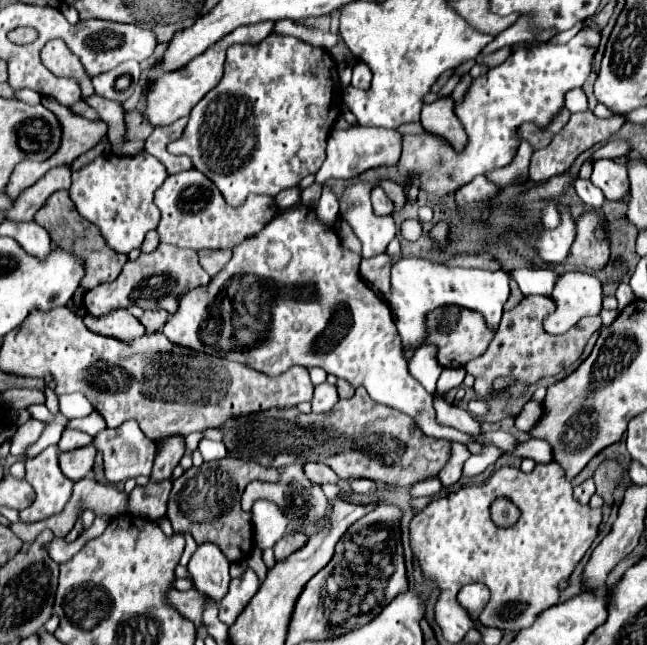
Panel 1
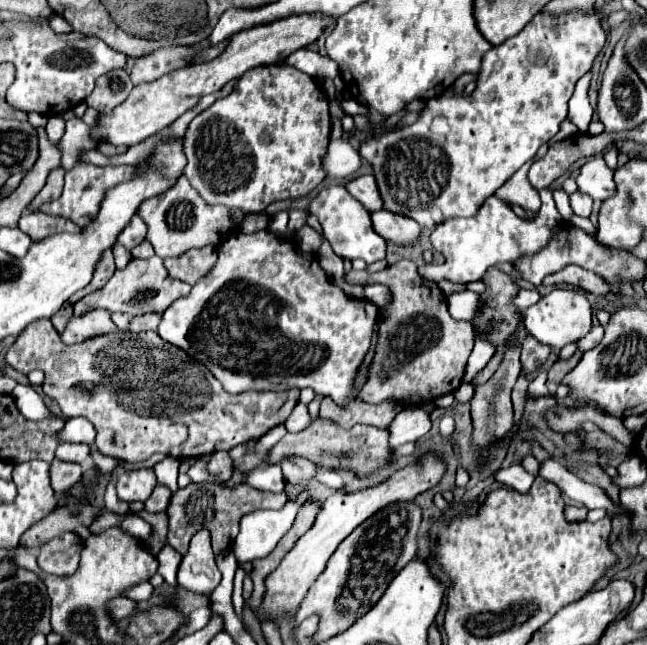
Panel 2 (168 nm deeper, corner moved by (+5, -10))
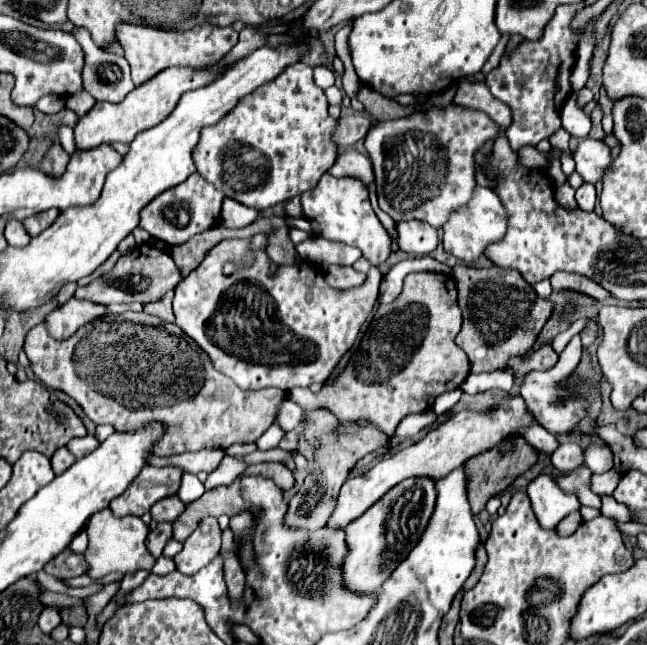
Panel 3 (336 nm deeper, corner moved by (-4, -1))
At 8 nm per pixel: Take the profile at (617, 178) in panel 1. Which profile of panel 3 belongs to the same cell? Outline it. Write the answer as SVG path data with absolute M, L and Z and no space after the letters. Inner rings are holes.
M585 137L577 145L577 149L573 151L573 159L575 159L575 171L587 183L597 183L603 177L605 169L609 169L611 165L609 147L591 137Z

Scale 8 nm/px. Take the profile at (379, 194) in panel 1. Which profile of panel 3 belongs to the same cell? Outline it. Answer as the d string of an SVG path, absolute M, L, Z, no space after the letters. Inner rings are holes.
M403 221L397 225L399 247L409 255L427 255L435 251L439 243L439 233L423 221Z

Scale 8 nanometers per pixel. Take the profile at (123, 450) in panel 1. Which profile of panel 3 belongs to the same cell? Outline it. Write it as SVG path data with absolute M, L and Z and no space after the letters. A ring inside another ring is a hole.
M147 465L147 469L141 471L141 475L133 481L127 493L111 501L109 505L111 513L115 517L125 517L125 515L143 517L157 501L177 495L183 473L185 473L183 469L173 465L167 467Z

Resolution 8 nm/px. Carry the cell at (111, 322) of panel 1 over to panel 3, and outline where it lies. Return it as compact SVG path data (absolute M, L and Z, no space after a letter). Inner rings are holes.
M71 297L67 303L53 309L45 317L45 325L51 337L61 341L71 337L79 329L79 325L85 325L87 321L93 321L95 317L101 317L103 313L105 313L103 305L91 305L89 301L79 301Z

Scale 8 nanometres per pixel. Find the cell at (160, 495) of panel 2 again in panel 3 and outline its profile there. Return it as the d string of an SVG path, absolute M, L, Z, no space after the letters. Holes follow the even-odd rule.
M169 497L151 507L151 517L157 523L163 523L163 521L173 523L183 513L183 509L185 509L185 505L181 503L179 497Z

